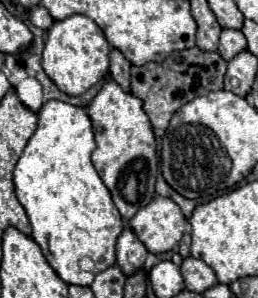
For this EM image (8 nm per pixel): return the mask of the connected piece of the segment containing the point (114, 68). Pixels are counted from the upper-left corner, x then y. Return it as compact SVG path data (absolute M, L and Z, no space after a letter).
M118 49L110 53L110 75L124 91L130 91L130 63Z

